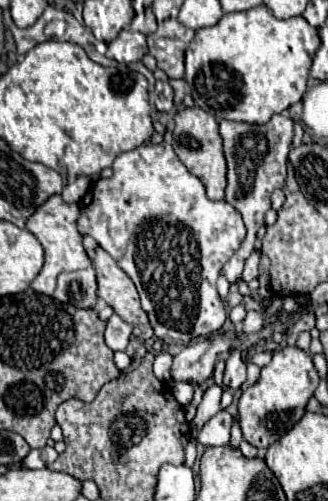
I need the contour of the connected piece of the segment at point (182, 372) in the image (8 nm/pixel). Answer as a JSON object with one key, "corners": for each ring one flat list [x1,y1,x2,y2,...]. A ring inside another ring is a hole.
{"corners":[[220,334,214,338,204,338,186,346,178,356,174,356,170,374,174,380,200,384,214,372,214,364,222,352,238,348,240,338,236,334]]}

